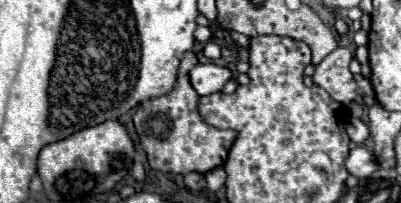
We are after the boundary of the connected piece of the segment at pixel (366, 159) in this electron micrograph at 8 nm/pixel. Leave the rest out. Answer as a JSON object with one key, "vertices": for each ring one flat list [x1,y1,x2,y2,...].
{"vertices":[[356,146,350,150,350,156,346,158,346,168,356,178,368,178,372,172,376,172,380,166,376,162,376,156,366,146]]}

